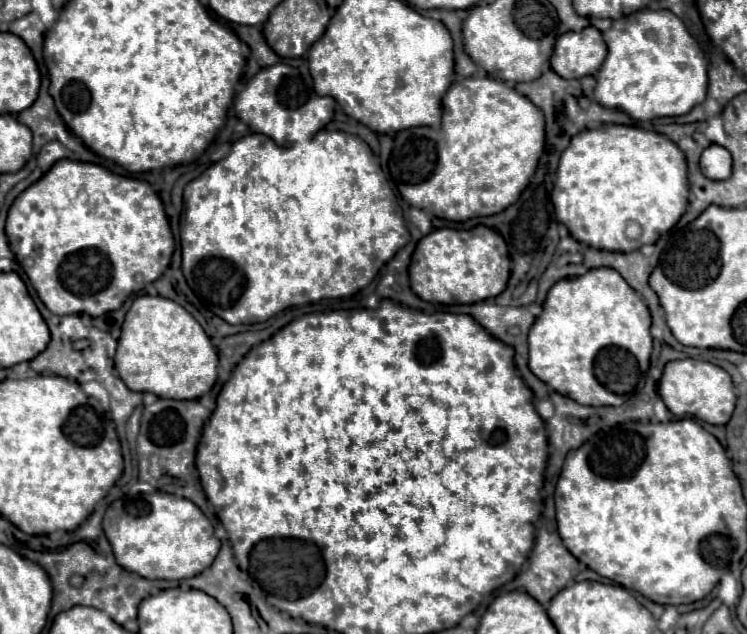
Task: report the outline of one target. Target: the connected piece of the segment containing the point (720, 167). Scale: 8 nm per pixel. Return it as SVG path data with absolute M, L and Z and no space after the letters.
M711 144L707 150L703 150L699 166L707 178L727 180L731 176L731 154L723 146Z

